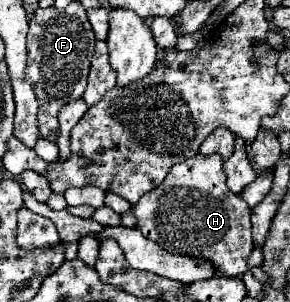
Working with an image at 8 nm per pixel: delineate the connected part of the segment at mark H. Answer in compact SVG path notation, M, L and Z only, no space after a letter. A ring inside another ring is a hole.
M196 154L172 166L164 182L146 192L140 202L132 206L136 228L146 238L158 242L164 250L172 254L210 260L216 272L230 278L238 278L250 270L258 281L266 283L268 276L261 268L248 266L248 258L254 250L250 236L252 212L238 194L228 190L222 162L224 160L216 154Z

